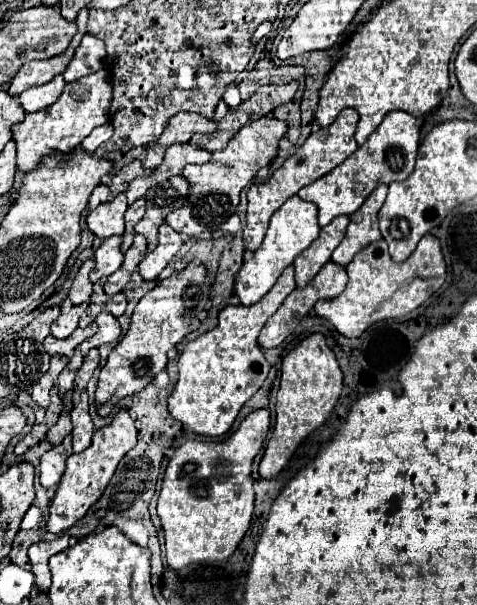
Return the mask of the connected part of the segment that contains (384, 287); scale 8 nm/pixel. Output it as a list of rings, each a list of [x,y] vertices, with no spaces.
[[[425,235],[417,249],[403,263],[395,263],[387,253],[387,243],[375,241],[359,251],[347,265],[349,283],[341,295],[329,301],[317,301],[315,311],[319,317],[331,321],[345,337],[359,337],[369,325],[383,319],[397,319],[417,309],[445,283],[445,261],[439,239]]]

